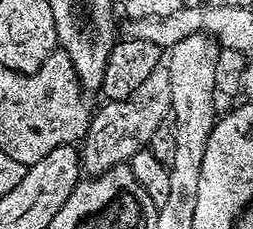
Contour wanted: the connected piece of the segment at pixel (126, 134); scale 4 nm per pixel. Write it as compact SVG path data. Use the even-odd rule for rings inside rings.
M161 65L149 73L148 79L129 97L121 101L107 101L100 111L91 117L87 135L81 141L81 167L88 176L94 177L109 169L126 164L133 153L144 150L150 144L157 125L161 125L171 115L173 92L169 86L169 73Z

